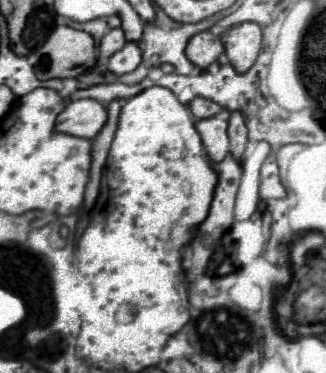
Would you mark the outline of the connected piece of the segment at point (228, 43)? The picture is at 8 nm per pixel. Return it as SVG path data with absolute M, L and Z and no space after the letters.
M242 22L222 34L222 42L226 46L226 56L236 72L246 72L260 52L262 30L254 22Z

